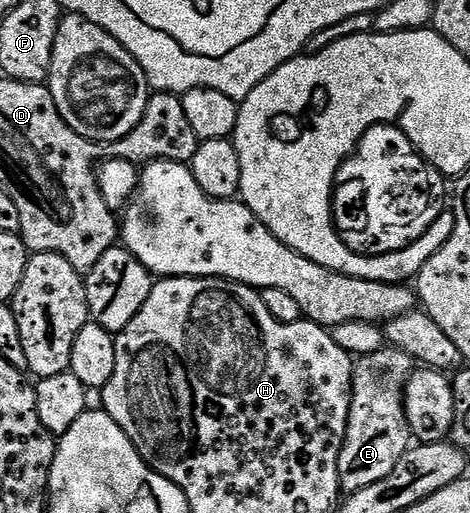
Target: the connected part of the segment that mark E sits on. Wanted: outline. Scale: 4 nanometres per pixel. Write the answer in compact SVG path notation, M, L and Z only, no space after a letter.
M382 347L366 357L356 358L353 367L353 402L349 412L343 447L339 451L337 471L341 493L348 495L395 471L395 463L411 448L409 424L405 418L405 384L415 362L403 351Z

